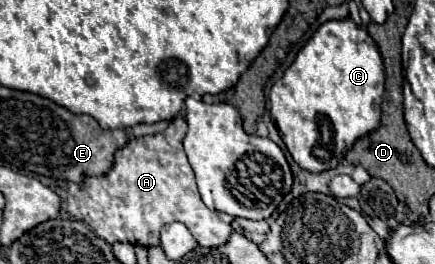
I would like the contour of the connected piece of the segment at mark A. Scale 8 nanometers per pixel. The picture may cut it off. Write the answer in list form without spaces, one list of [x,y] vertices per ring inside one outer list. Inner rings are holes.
[[[179,115],[171,121],[171,125],[165,129],[165,133],[147,135],[139,139],[131,139],[123,149],[115,153],[113,167],[107,175],[101,177],[85,177],[81,185],[67,183],[67,211],[77,219],[87,223],[97,237],[105,239],[109,245],[113,243],[131,243],[141,247],[153,247],[160,244],[159,233],[163,225],[179,221],[183,223],[197,243],[201,247],[221,247],[227,243],[229,235],[233,233],[233,227],[225,221],[221,221],[217,211],[209,211],[197,191],[193,169],[187,161],[187,155],[183,151],[183,137],[187,131],[185,119]]]

